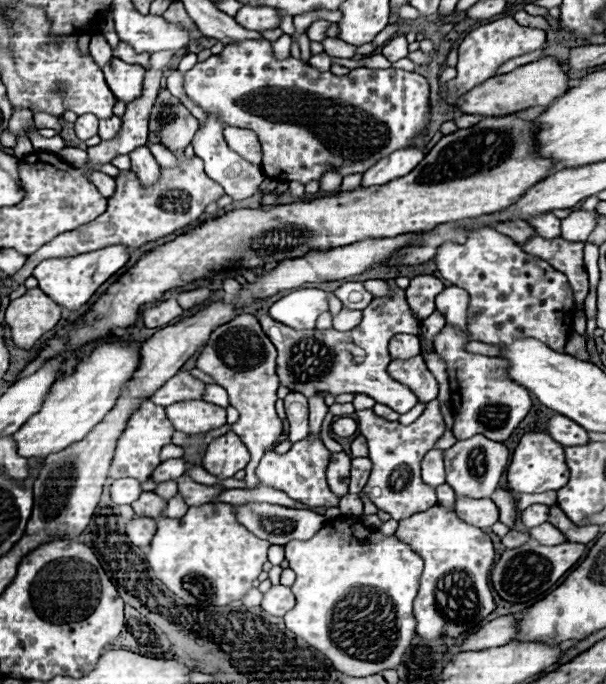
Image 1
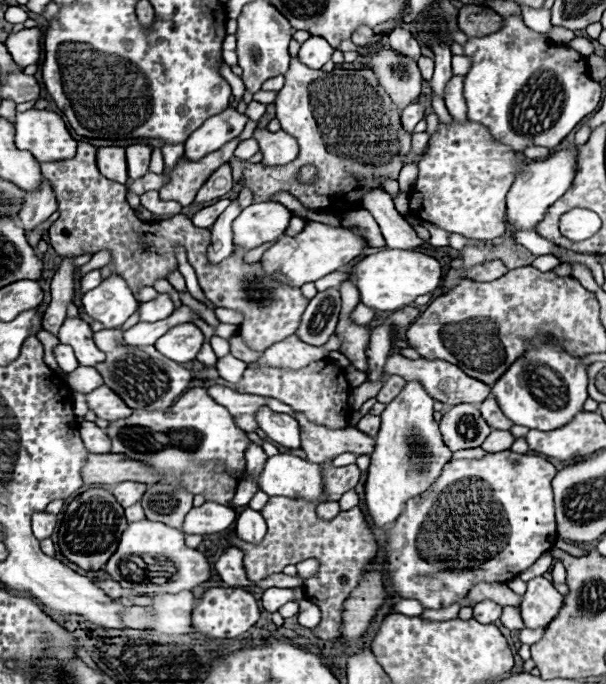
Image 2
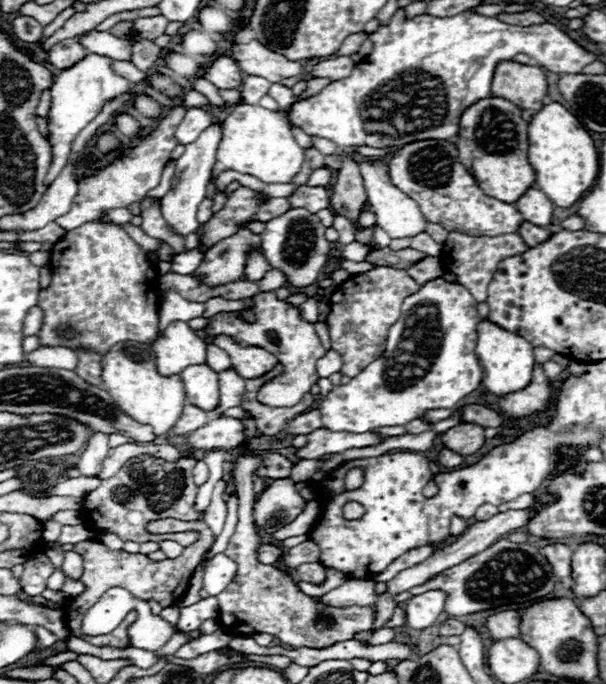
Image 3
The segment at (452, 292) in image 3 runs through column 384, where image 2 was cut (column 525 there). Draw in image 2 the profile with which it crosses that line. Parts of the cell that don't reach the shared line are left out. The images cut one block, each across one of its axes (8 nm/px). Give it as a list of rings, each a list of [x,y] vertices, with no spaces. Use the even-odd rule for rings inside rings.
[[[544,338],[538,346],[526,350],[492,386],[492,394],[500,406],[500,410],[518,426],[528,426],[532,430],[556,430],[566,426],[574,420],[576,414],[582,412],[584,402],[588,400],[588,364],[584,364],[584,356],[572,356],[562,346],[556,344],[556,340]]]

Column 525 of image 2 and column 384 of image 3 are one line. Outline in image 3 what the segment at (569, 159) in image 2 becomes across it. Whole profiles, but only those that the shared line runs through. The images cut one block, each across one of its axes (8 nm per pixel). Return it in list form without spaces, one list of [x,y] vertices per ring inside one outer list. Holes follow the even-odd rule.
[[[382,160],[362,162],[360,172],[362,172],[364,184],[366,184],[368,200],[372,202],[372,208],[376,212],[376,224],[380,228],[384,228],[390,234],[390,238],[412,238],[420,232],[426,232],[428,220],[424,218],[420,208],[414,204],[414,200],[408,200],[408,196],[404,196],[398,188],[392,186],[392,180],[388,176],[388,168]]]

